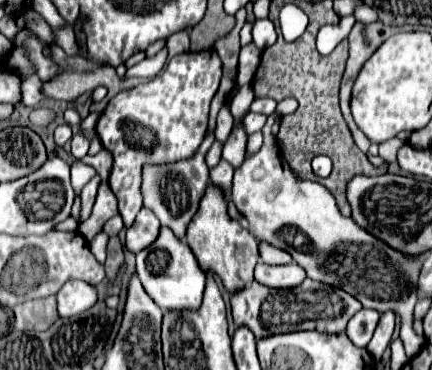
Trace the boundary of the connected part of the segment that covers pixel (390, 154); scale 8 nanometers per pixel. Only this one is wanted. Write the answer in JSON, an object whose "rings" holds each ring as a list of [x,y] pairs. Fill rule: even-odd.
{"rings":[[[393,137],[393,139],[379,144],[379,155],[381,155],[383,159],[387,159],[389,163],[391,163],[391,161],[397,161],[397,151],[399,151],[405,143],[407,143],[407,141],[401,141],[399,137]]]}

